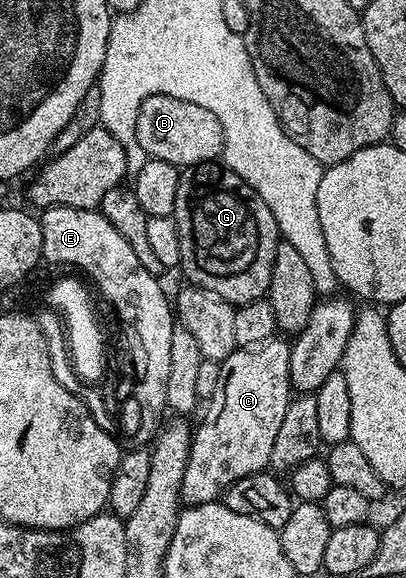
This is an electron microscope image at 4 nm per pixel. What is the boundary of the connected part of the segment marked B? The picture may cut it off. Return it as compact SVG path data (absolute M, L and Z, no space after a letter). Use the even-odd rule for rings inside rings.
M153 94L145 98L138 110L136 137L145 157L177 166L204 166L221 155L226 147L222 122L206 106L194 106L182 98Z

